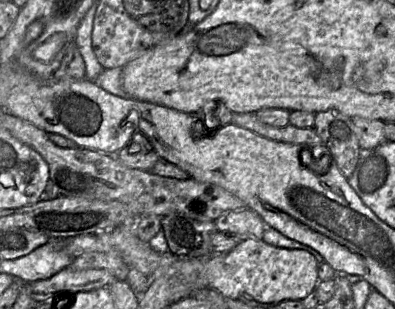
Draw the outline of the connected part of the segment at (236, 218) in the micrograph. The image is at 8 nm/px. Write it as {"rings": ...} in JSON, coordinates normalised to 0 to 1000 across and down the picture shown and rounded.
{"rings":[[[628,673],[570,686],[542,718],[554,751],[580,754],[613,777],[663,773],[673,744],[673,725],[658,699]]]}

